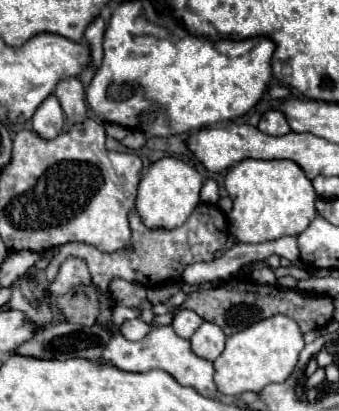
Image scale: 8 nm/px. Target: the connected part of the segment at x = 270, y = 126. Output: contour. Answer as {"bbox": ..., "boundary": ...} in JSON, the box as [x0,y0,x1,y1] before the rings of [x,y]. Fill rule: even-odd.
{"bbox":[257,111,291,137],"boundary":[[[267,111],[267,113],[261,117],[257,129],[259,129],[261,133],[273,135],[273,137],[279,137],[279,135],[285,135],[285,133],[291,131],[289,125],[287,125],[287,121],[285,121],[285,115],[279,113],[279,111]]]}

